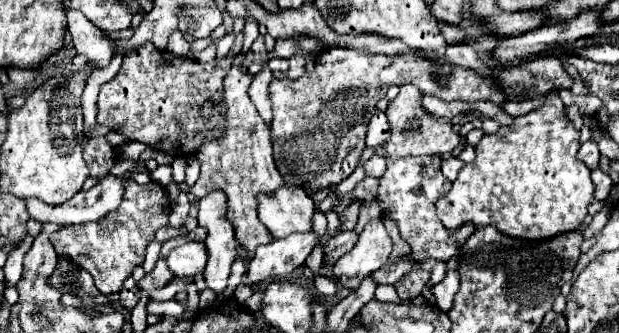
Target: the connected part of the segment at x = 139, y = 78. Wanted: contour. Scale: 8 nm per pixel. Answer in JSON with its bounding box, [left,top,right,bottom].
[97,34,243,158]

